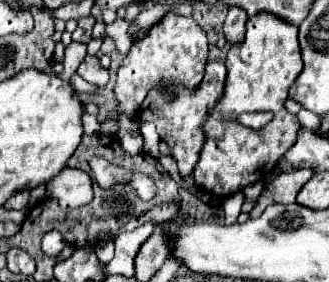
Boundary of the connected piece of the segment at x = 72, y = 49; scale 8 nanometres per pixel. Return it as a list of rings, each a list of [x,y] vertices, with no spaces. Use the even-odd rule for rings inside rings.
[[[71,42],[65,48],[65,62],[63,62],[65,70],[61,72],[61,76],[63,78],[71,78],[77,72],[79,64],[83,62],[85,54],[87,54],[87,44],[83,44],[83,42]]]

